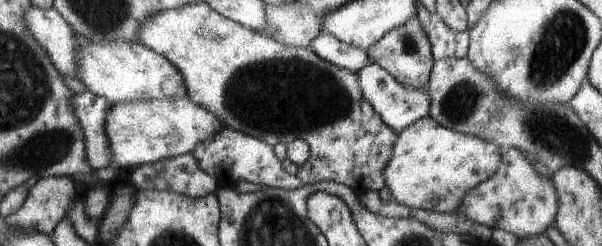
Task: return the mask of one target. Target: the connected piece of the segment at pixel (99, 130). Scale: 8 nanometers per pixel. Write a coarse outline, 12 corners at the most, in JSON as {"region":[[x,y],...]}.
{"region":[[73,93],[72,110],[85,134],[92,169],[110,166],[105,98]]}

